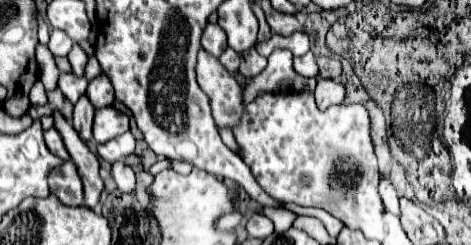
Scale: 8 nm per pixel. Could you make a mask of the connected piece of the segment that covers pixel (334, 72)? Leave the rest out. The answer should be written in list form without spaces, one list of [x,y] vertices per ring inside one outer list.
[[[317,57],[317,67],[319,67],[319,77],[325,79],[339,79],[341,77],[341,63],[331,57]]]

